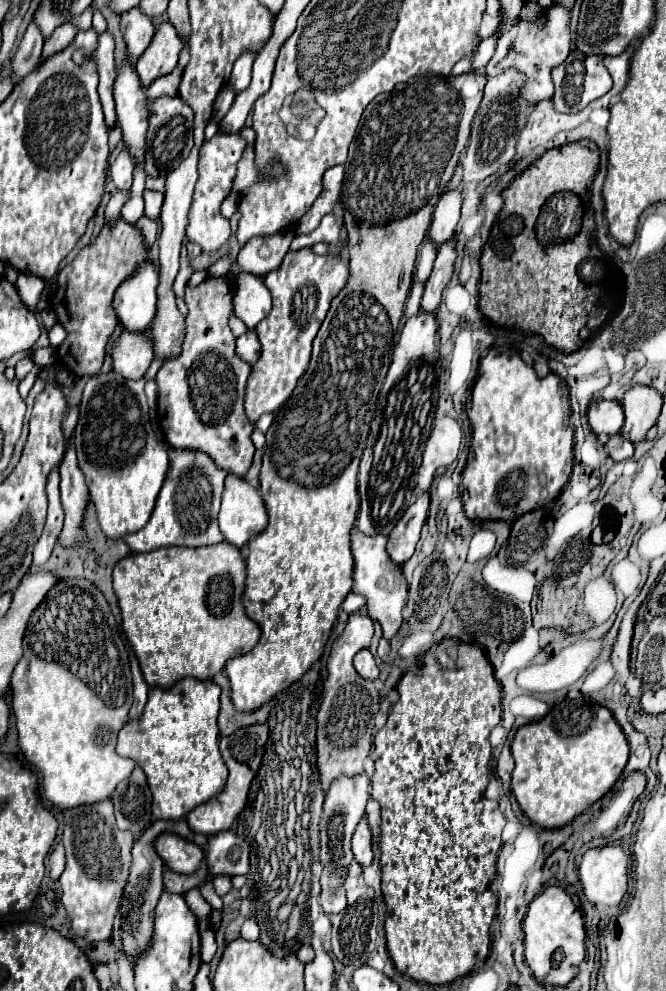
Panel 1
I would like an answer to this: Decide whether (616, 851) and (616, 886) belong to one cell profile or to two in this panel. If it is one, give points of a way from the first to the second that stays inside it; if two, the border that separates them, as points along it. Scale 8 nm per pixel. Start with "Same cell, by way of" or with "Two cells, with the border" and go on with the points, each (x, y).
Same cell, by way of (608, 869)

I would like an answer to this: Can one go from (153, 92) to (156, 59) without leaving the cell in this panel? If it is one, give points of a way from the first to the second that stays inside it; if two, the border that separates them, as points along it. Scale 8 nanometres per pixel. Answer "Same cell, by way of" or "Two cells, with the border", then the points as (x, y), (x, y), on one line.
Two cells, with the border (145, 87), (149, 87), (160, 76), (170, 74), (178, 65)

